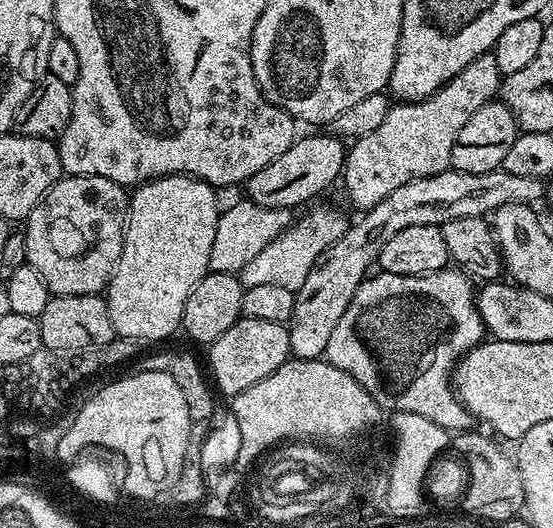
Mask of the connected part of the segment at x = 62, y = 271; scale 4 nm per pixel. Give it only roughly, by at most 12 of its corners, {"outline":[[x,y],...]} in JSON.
{"outline":[[65,176],[24,221],[54,296],[104,293],[129,196]]}

